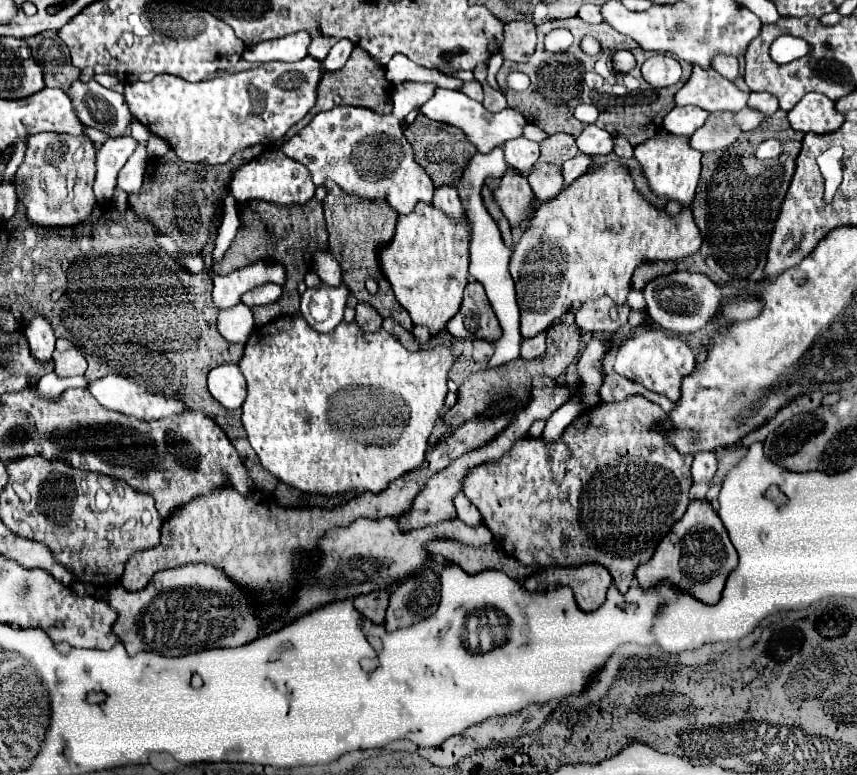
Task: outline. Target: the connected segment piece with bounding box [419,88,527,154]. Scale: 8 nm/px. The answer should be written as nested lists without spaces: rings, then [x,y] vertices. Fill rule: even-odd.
[[[435,90],[435,96],[423,104],[419,108],[419,114],[421,116],[427,116],[429,120],[437,120],[437,122],[445,122],[445,124],[451,124],[451,126],[459,126],[463,128],[463,132],[467,132],[467,138],[477,146],[477,150],[481,154],[487,154],[491,152],[493,148],[497,146],[503,146],[505,142],[513,140],[513,138],[519,138],[523,136],[523,128],[527,126],[527,120],[521,112],[517,110],[511,110],[511,108],[505,108],[501,112],[489,112],[483,108],[483,104],[471,100],[469,96],[465,96],[463,92],[457,92],[457,90]]]

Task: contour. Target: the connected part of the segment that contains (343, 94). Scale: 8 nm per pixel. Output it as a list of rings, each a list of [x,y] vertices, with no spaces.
[[[355,48],[351,52],[347,64],[339,72],[331,72],[331,74],[323,76],[323,80],[319,82],[319,92],[317,92],[317,104],[315,104],[315,108],[295,128],[307,126],[317,112],[331,110],[331,108],[341,106],[341,104],[353,104],[353,106],[369,108],[369,110],[373,110],[377,114],[391,112],[391,106],[385,102],[385,98],[391,92],[391,84],[387,84],[387,80],[383,76],[385,76],[385,68],[379,68],[379,64],[373,64],[373,60],[369,60],[369,56],[363,50]]]

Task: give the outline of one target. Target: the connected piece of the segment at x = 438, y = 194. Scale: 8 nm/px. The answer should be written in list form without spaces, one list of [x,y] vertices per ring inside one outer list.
[[[439,186],[433,196],[433,206],[453,218],[463,218],[463,204],[455,186]]]

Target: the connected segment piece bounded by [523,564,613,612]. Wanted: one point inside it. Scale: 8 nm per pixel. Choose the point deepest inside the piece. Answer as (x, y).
(589, 582)

